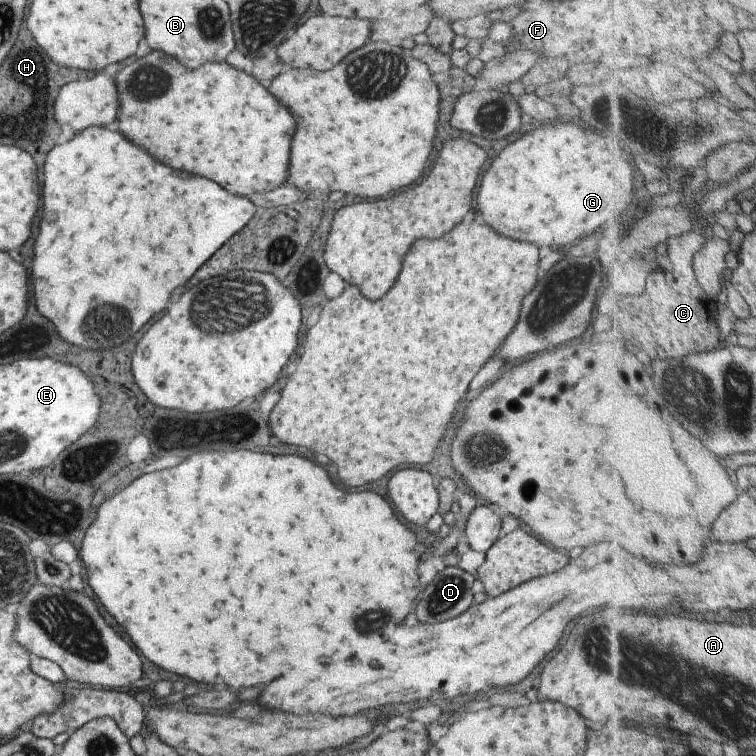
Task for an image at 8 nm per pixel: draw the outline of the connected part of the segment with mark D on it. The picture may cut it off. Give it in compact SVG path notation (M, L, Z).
M459 567L441 570L419 592L414 613L420 623L440 623L468 609L472 604L471 584L474 577Z

